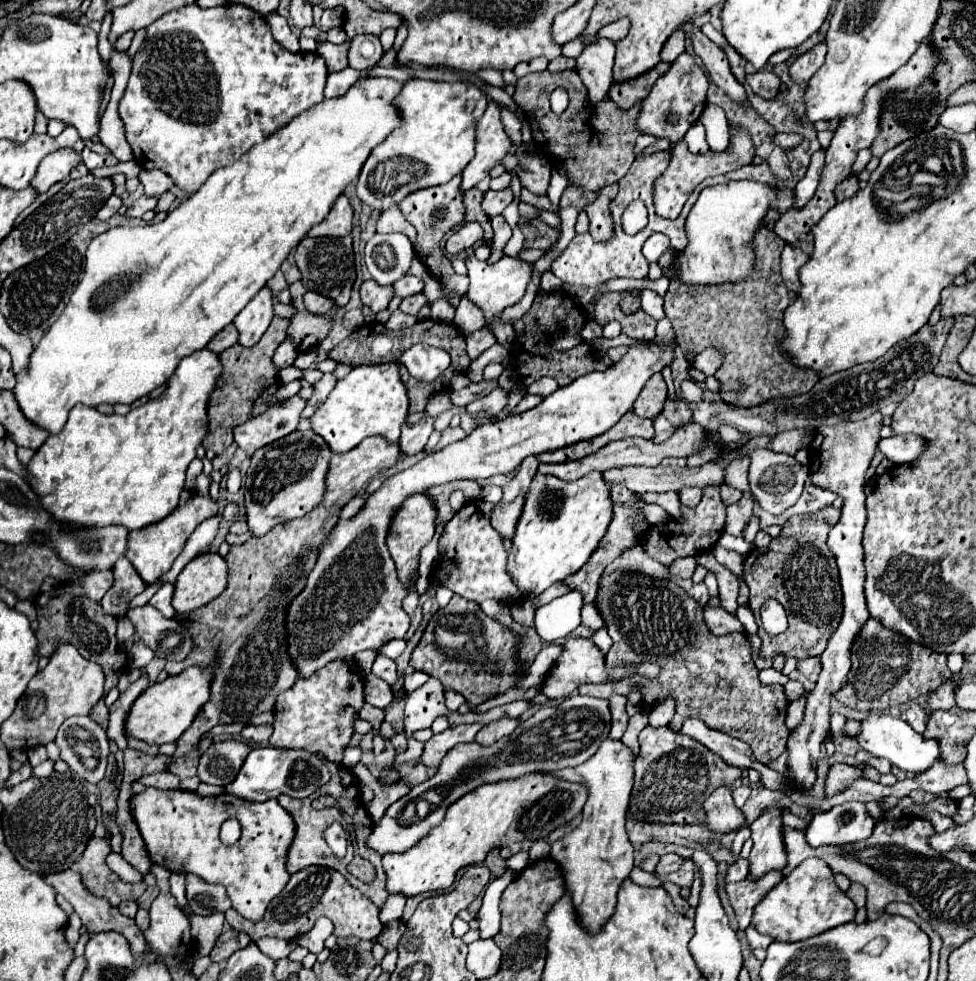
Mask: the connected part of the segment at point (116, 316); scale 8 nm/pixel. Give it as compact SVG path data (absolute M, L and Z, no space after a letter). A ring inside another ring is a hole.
M361 78L357 80L343 96L339 98L325 98L313 106L309 106L305 112L301 112L299 116L295 116L291 122L287 122L285 126L281 126L279 130L275 130L273 134L269 134L267 138L263 138L257 146L253 146L249 152L245 152L239 160L235 160L231 166L223 166L217 168L209 180L193 194L189 196L185 202L181 202L175 210L171 210L167 214L167 218L155 226L137 226L137 228L111 228L99 236L95 236L87 248L87 260L84 262L83 279L77 284L75 294L71 296L69 304L65 306L63 314L59 316L59 320L49 328L49 332L45 334L45 338L39 342L39 346L33 350L33 360L29 360L29 370L25 370L25 374L17 376L17 384L13 388L13 394L23 410L23 414L39 424L41 428L47 428L51 434L61 432L61 428L67 422L67 414L75 404L85 404L85 406L97 406L97 404L131 404L141 396L147 396L151 390L155 390L157 386L165 384L169 380L169 376L175 372L177 364L181 362L181 358L201 350L207 346L207 342L219 332L223 330L227 324L233 322L235 314L245 308L245 304L267 284L267 280L279 270L279 266L287 260L289 252L307 236L307 230L311 226L315 226L317 222L321 222L333 208L333 202L343 194L343 190L357 180L365 160L369 158L371 150L383 142L387 138L387 134L391 134L397 126L401 126L401 110L395 104L395 98L399 96L399 92L403 90L403 84L393 80L393 78ZM117 278L133 278L129 288L123 292L123 288L119 284L113 284L115 288L111 290L111 282Z

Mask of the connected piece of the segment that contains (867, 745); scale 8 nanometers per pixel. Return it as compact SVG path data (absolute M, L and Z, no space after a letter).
M871 714L869 718L865 718L863 728L857 734L857 740L863 746L863 750L871 752L873 756L889 760L893 766L899 766L905 772L921 774L921 772L929 770L933 764L941 762L939 740L935 740L935 738L925 740L923 734L915 732L905 720L889 716L889 714Z

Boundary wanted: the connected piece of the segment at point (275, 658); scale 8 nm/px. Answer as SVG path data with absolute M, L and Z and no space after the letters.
M369 436L365 438L357 448L345 452L345 454L335 454L333 456L333 464L329 464L329 478L327 478L327 494L325 500L321 502L321 506L313 508L307 516L297 518L297 520L289 520L289 522L281 522L277 524L273 530L269 530L269 534L261 536L261 538L251 538L245 544L239 546L231 546L229 554L225 556L227 564L229 564L229 582L227 588L221 596L217 596L215 600L211 600L207 606L201 606L189 614L175 614L173 620L181 622L181 626L191 634L193 638L193 650L191 654L183 660L183 662L167 662L165 670L169 674L179 674L181 670L185 670L189 664L201 664L207 666L213 660L217 660L217 672L213 678L213 686L211 686L211 698L209 702L201 708L201 714L197 714L195 722L189 726L189 730L185 730L181 734L181 738L177 740L177 752L173 754L173 762L169 764L169 772L177 774L181 778L181 788L185 790L197 790L199 786L199 778L197 774L183 774L183 752L193 750L199 742L199 738L211 730L217 724L229 724L229 722L245 722L251 716L257 716L261 712L273 710L275 700L281 692L289 690L295 680L297 680L297 670L293 670L293 664L289 662L289 656L285 654L285 630L283 630L283 622L285 622L285 606L289 600L293 600L299 592L301 586L305 584L305 574L309 574L317 554L319 554L319 546L323 542L323 538L327 538L329 530L337 524L337 516L339 510L375 476L379 474L383 468L391 468L395 466L399 460L403 458L403 452L399 448L397 442L385 442L383 436Z

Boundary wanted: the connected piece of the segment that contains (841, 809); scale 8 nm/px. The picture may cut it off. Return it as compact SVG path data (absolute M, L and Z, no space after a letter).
M845 802L829 812L813 814L805 836L809 846L843 846L867 840L873 826L875 822L863 802Z

